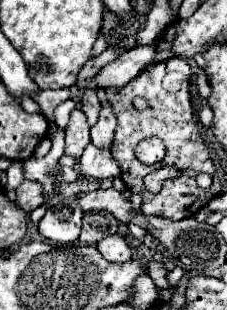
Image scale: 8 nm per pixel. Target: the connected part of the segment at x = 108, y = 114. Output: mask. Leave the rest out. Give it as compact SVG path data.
M98 89L98 97L102 101L102 109L100 109L98 123L90 131L90 137L92 137L92 143L96 147L110 149L112 139L114 139L114 129L116 129L116 117L114 117L112 105L110 105L110 101L108 101L108 97L106 97L106 93L102 89Z

